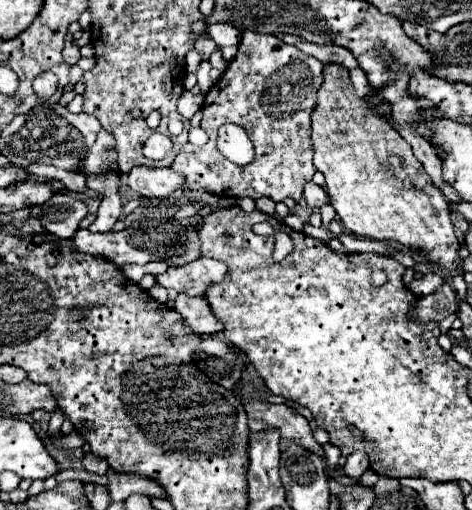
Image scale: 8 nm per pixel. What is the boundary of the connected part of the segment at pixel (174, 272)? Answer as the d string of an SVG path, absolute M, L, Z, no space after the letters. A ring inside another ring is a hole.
M200 257L194 263L188 263L184 267L168 267L166 273L156 275L156 281L166 289L174 289L178 293L198 297L198 295L204 295L210 285L220 283L226 271L228 271L226 263Z

